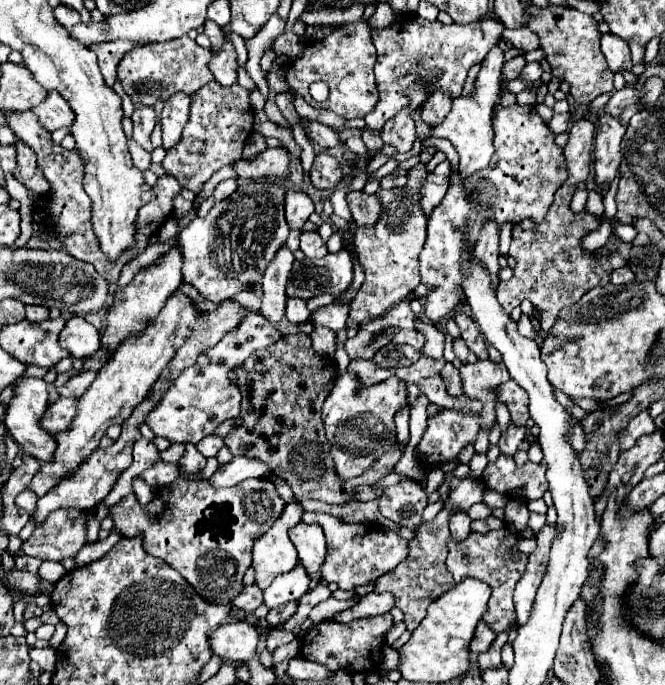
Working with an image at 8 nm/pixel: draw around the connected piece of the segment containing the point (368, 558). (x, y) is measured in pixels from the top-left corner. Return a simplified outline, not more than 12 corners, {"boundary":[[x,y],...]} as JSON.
{"boundary":[[304,512],[326,536],[322,578],[354,590],[408,558],[408,540],[372,524]]}

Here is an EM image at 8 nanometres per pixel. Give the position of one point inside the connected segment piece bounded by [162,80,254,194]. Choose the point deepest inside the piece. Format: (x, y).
(221, 118)

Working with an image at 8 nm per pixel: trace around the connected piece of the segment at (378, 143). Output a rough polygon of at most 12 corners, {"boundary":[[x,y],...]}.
{"boundary":[[367,131],[362,139],[370,152],[378,152],[384,143],[380,135]]}

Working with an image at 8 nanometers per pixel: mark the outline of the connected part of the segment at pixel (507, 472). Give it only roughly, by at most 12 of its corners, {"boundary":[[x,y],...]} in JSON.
{"boundary":[[500,454],[482,472],[488,488],[504,496],[542,498],[544,462],[516,466]]}

